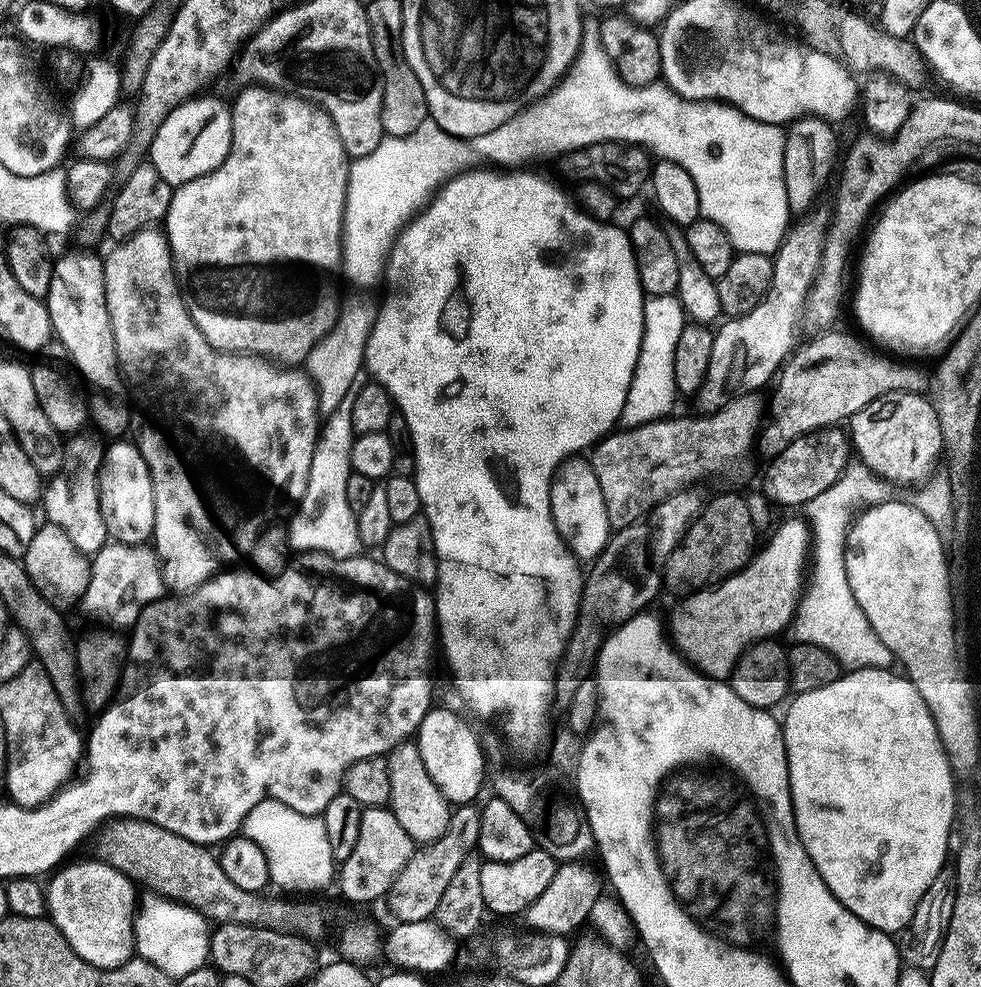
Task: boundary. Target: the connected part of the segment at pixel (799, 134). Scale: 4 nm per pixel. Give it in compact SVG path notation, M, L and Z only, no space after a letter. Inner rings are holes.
M801 116L787 125L784 138L784 185L788 211L793 217L806 215L812 203L819 198L820 191L827 186L828 179L831 176L833 179L838 152L836 156L836 136L832 128L829 121L821 120L818 116Z

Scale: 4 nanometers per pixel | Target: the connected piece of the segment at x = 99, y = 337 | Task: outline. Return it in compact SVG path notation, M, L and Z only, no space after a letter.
M76 256L64 265L59 265L58 274L53 275L52 285L46 297L48 316L52 320L55 339L68 351L72 364L97 388L108 396L96 396L90 400L90 420L108 438L120 438L128 428L128 408L120 393L122 371L116 359L114 334L110 314L106 310L104 289L104 266L101 257Z

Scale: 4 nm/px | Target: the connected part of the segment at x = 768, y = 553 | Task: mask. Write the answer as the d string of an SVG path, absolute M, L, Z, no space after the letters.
M803 519L800 520L788 520L784 525L781 526L780 529L777 530L776 533L772 536L772 541L769 542L768 545L761 547L759 551L753 555L752 559L748 561L748 565L742 569L741 572L737 572L735 576L731 576L728 580L723 580L722 583L715 585L707 590L701 590L698 592L693 592L687 598L681 599L684 600L680 604L680 609L676 612L676 617L672 620L672 636L676 639L676 644L680 647L678 649L679 655L683 657L685 661L691 667L699 670L703 675L713 679L713 680L722 680L727 681L729 677L732 675L732 667L736 664L736 659L738 659L741 654L743 654L745 648L748 647L749 644L756 643L757 640L762 640L768 637L771 637L772 632L780 632L784 627L789 627L790 621L794 616L794 596L792 600L792 592L799 593L802 588L802 576L800 580L800 567L805 567L806 564L806 549L810 544L810 529L805 523Z

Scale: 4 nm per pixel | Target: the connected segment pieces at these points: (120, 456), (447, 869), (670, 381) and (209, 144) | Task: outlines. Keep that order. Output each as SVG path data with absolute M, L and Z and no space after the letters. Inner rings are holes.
M112 442L107 445L104 454L104 464L100 467L100 505L102 506L102 518L106 522L106 530L109 537L113 541L120 541L125 545L140 546L143 540L153 539L154 533L157 531L158 526L154 522L154 490L152 489L152 479L150 478L150 470L146 466L146 462L142 458L139 447L135 443L129 442L129 444L120 444L124 442Z
M455 830L445 832L439 840L433 840L431 844L417 847L412 857L401 865L399 872L392 878L390 899L392 898L393 910L408 912L404 914L410 914L411 919L414 920L427 920L435 917L442 894L451 884L451 879L454 872L458 870L465 851L464 836Z
M648 298L644 302L644 333L640 342L640 353L636 358L636 368L632 371L632 381L626 394L626 402L620 411L619 423L625 429L641 428L669 415L672 399L678 396L674 378L674 346L678 344L678 334L685 326L682 309L672 298Z
M200 94L195 98L189 98L183 104L179 104L169 116L158 126L157 133L154 134L153 142L150 147L150 163L166 178L166 182L173 186L179 186L196 180L199 176L212 172L226 158L230 150L232 141L232 114L229 105L223 104L220 100L215 100L212 96Z

